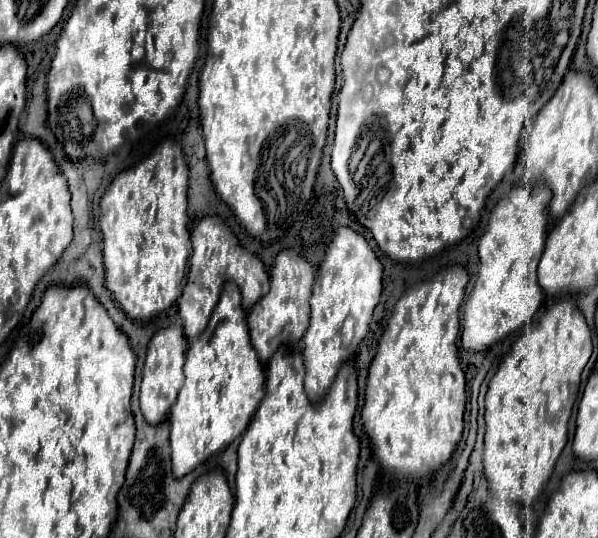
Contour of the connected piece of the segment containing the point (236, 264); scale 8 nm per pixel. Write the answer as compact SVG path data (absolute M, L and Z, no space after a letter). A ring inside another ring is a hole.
M206 216L200 220L200 224L192 230L192 246L194 246L194 254L190 258L192 268L184 292L178 300L178 312L184 322L184 334L188 338L198 338L204 332L204 326L208 326L208 318L212 316L224 282L230 280L238 284L242 292L242 306L250 310L260 298L264 298L264 294L268 294L270 276L260 258L244 250L238 244L236 236L230 232L230 228L218 216Z

